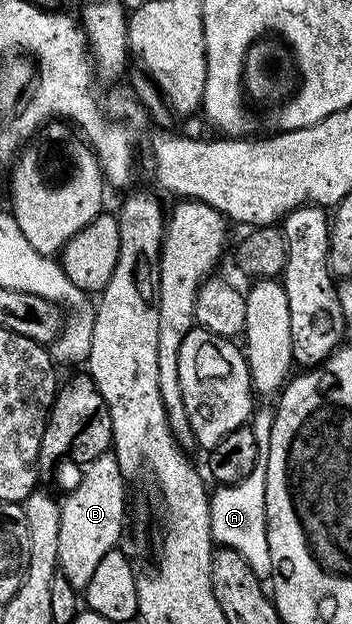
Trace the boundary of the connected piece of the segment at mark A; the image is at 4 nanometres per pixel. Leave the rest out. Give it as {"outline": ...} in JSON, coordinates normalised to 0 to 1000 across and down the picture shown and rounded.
{"outline":[[[730,652],[710,671],[727,708],[733,712],[730,740],[722,753],[670,776],[622,777],[594,796],[599,811],[599,856],[605,867],[634,880],[676,885],[727,923],[744,929],[764,928],[776,913],[776,899],[767,897],[764,872],[756,864],[756,821],[753,821],[753,779],[756,742],[767,728],[767,691],[776,686],[781,659],[770,654]]]}

